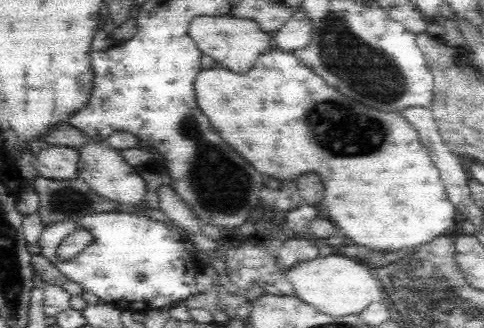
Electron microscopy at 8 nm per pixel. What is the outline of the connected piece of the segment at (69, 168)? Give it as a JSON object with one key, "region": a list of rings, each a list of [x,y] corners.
{"region":[[[51,146],[36,155],[36,171],[48,179],[78,178],[78,165],[80,165],[80,154],[76,148]]]}

